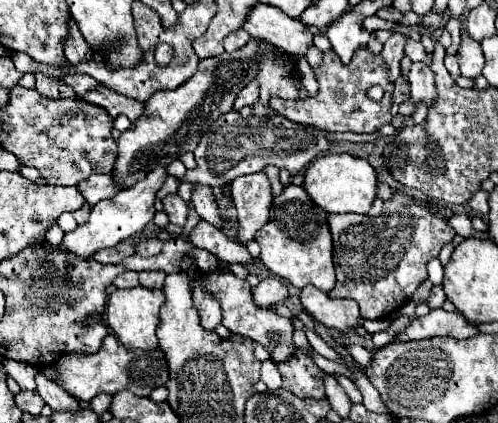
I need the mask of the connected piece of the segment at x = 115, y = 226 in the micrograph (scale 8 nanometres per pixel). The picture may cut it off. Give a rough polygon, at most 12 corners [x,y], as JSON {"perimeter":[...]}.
{"perimeter":[[166,167],[96,203],[58,249],[90,259],[140,233]]}

